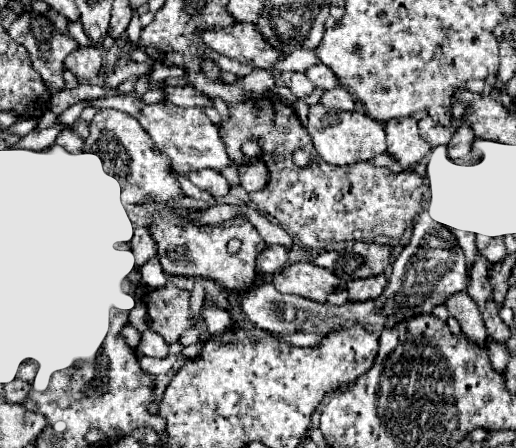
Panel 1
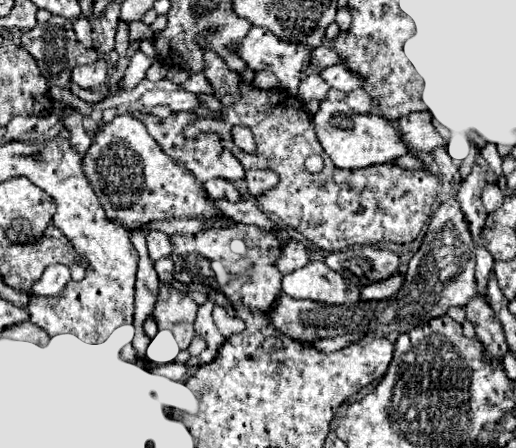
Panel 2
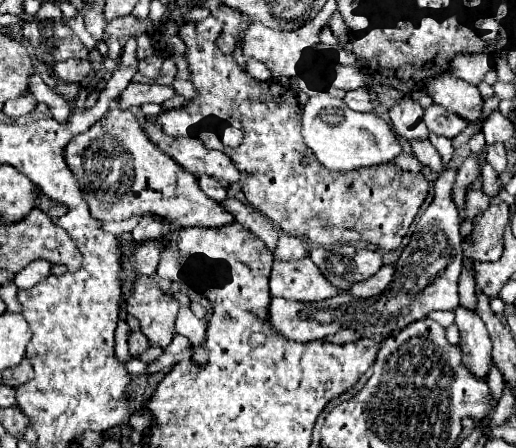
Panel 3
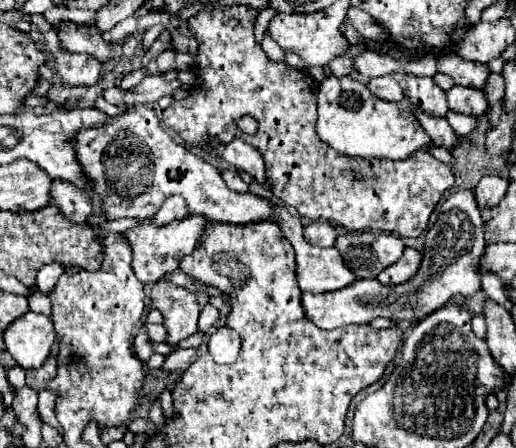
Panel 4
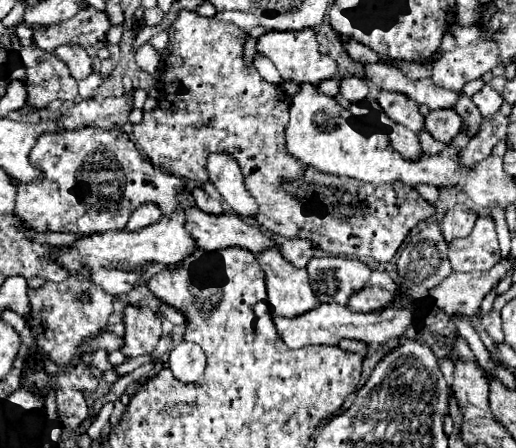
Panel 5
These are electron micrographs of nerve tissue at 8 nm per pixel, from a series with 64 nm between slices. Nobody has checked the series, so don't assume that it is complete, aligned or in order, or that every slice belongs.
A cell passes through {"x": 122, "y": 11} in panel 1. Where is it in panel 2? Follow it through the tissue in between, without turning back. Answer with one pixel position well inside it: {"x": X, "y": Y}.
{"x": 122, "y": 41}

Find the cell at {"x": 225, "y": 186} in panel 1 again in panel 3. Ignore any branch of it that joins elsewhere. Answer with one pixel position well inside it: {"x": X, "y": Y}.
{"x": 215, "y": 188}

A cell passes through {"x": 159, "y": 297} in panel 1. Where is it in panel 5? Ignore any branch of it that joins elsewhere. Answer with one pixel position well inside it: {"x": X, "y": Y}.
{"x": 144, "y": 329}

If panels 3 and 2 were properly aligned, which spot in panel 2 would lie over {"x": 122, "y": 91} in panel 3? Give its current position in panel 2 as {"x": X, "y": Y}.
{"x": 132, "y": 99}

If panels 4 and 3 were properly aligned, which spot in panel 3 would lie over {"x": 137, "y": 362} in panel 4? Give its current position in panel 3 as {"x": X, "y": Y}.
{"x": 110, "y": 368}

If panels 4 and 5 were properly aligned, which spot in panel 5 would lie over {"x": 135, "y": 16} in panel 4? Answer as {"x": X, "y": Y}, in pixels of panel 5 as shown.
{"x": 114, "y": 28}

